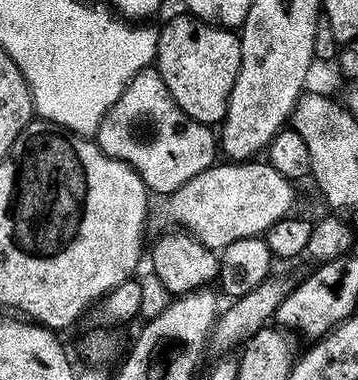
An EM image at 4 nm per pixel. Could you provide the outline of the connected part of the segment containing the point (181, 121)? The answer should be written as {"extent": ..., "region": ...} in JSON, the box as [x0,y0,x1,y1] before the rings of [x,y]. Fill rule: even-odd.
{"extent":[97,67,217,194],"region":[[[149,67],[127,83],[121,98],[104,114],[97,143],[106,156],[125,161],[142,178],[148,193],[170,194],[216,163],[217,136],[211,132],[214,131],[208,125],[189,118],[177,106],[161,74]]]}

